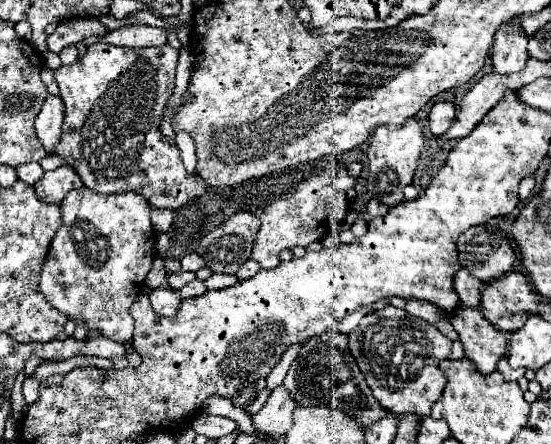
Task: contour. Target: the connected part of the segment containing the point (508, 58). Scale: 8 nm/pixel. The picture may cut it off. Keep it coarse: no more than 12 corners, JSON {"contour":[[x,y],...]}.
{"contour":[[520,22],[500,26],[491,48],[492,68],[522,70],[528,36]]}

